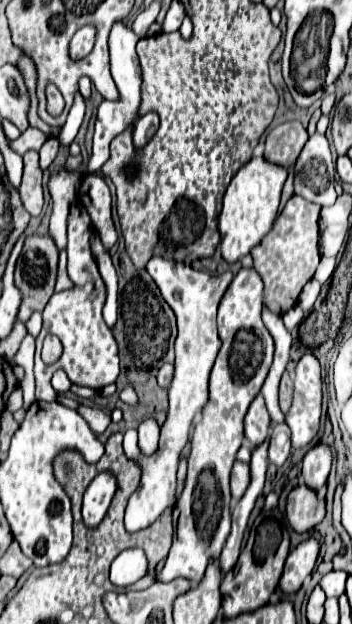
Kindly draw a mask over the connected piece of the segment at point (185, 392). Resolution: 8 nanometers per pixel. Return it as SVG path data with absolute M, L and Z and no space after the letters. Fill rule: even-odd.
M151 258L151 262L147 264L147 272L159 286L163 300L175 312L179 334L175 340L177 358L175 358L175 376L169 386L169 410L167 410L167 420L161 428L161 440L157 452L153 452L151 456L141 454L141 448L137 444L137 430L129 428L123 435L122 445L126 456L137 462L141 468L139 488L129 498L125 510L127 532L139 532L151 526L169 506L175 504L177 466L179 466L181 450L189 442L189 432L195 416L199 416L205 404L209 402L209 374L217 358L217 352L221 348L221 338L217 334L217 306L233 278L231 272L211 276L207 272L197 272L191 266L167 262L163 258Z

